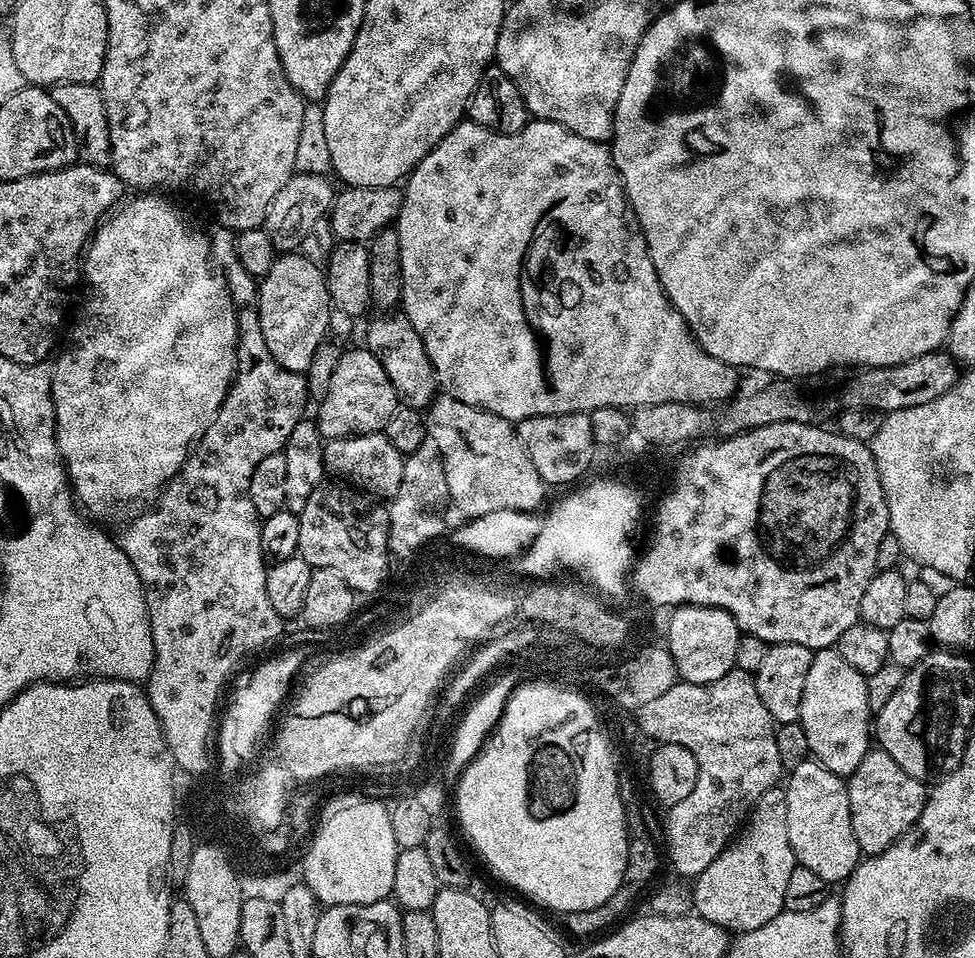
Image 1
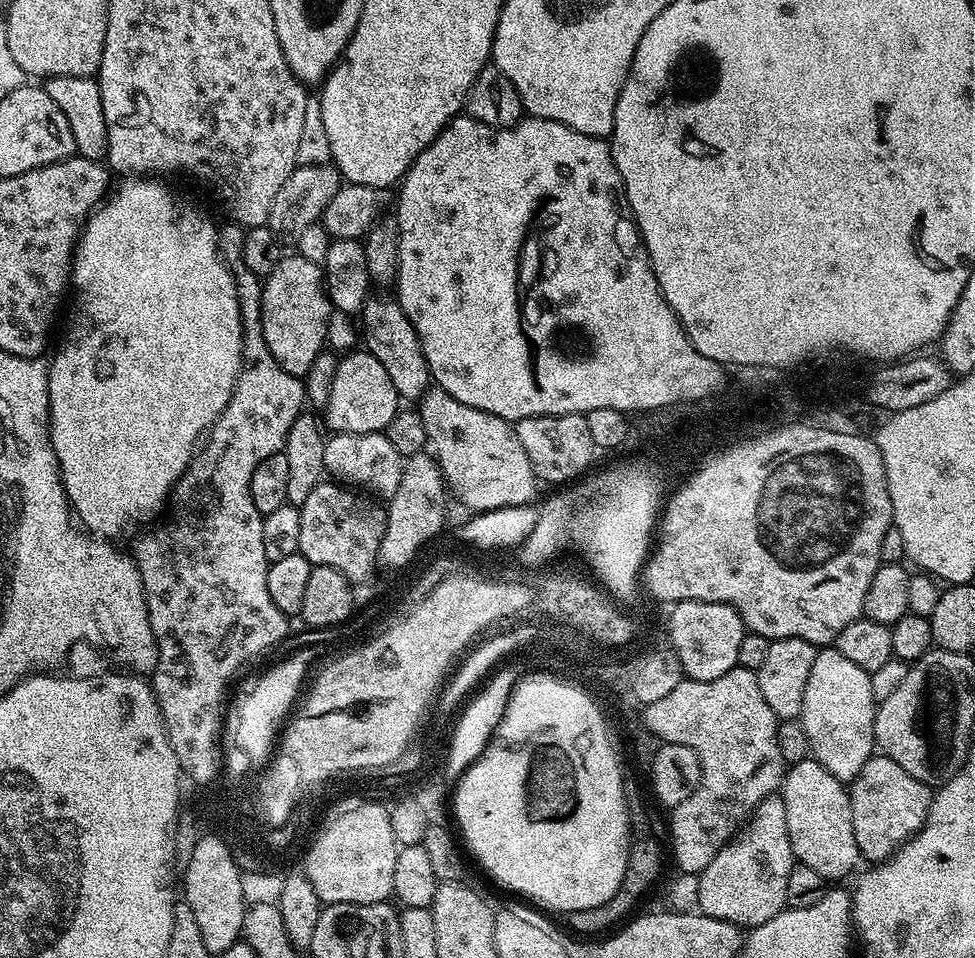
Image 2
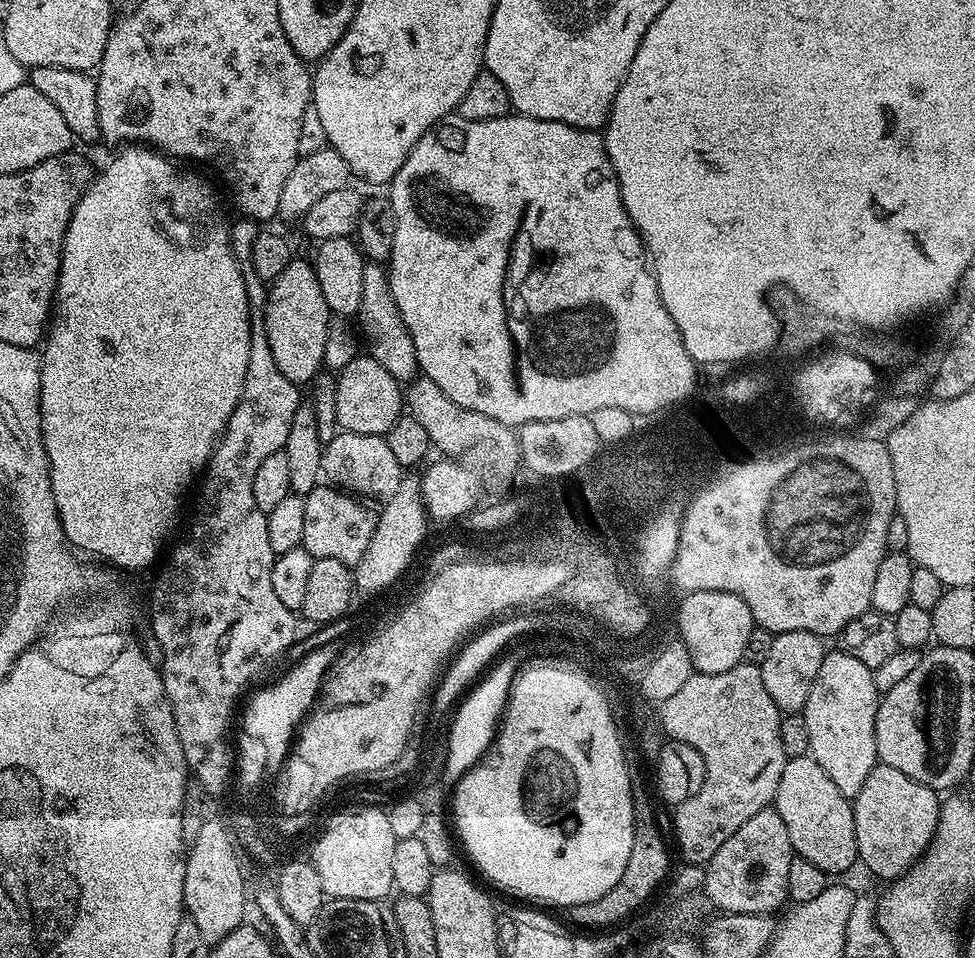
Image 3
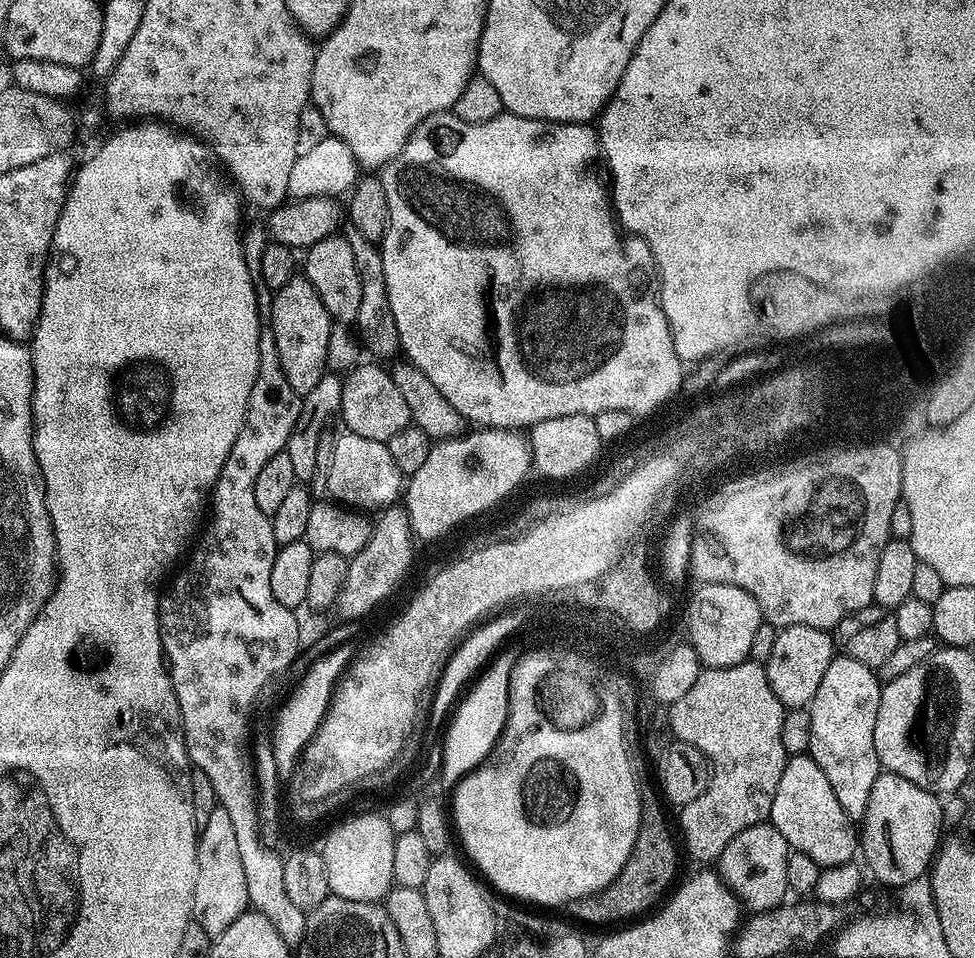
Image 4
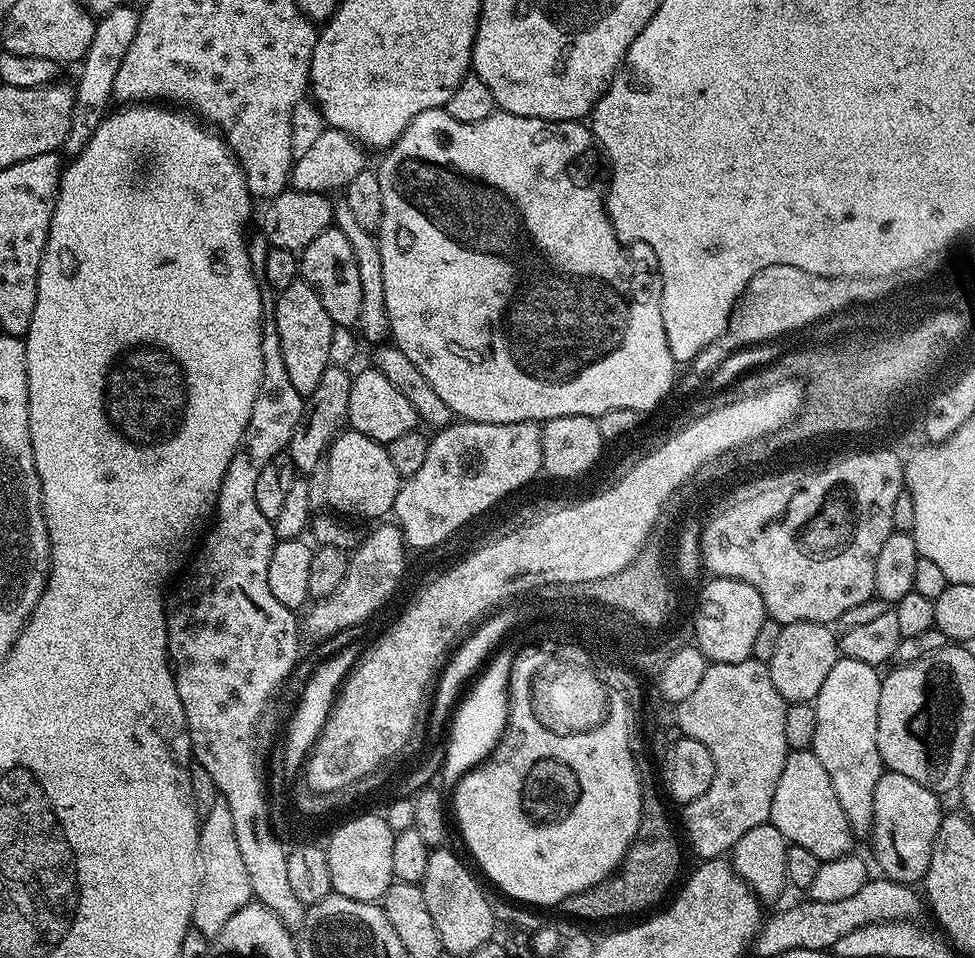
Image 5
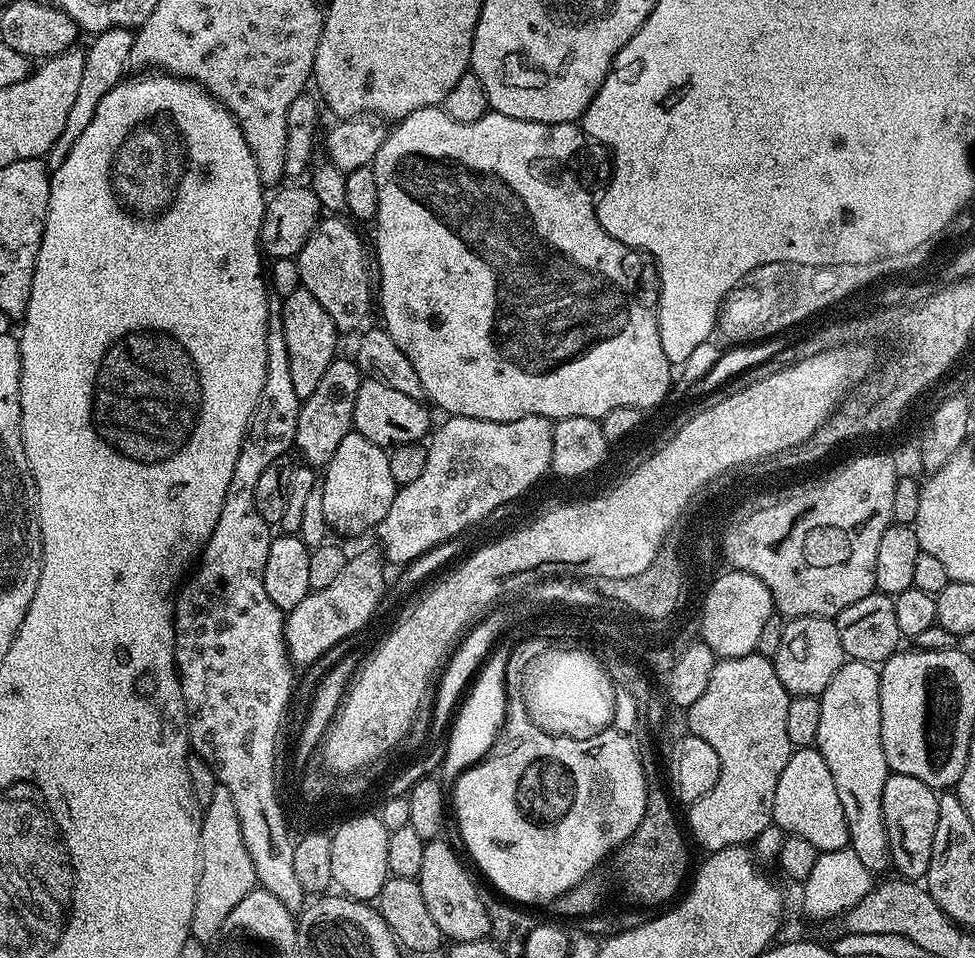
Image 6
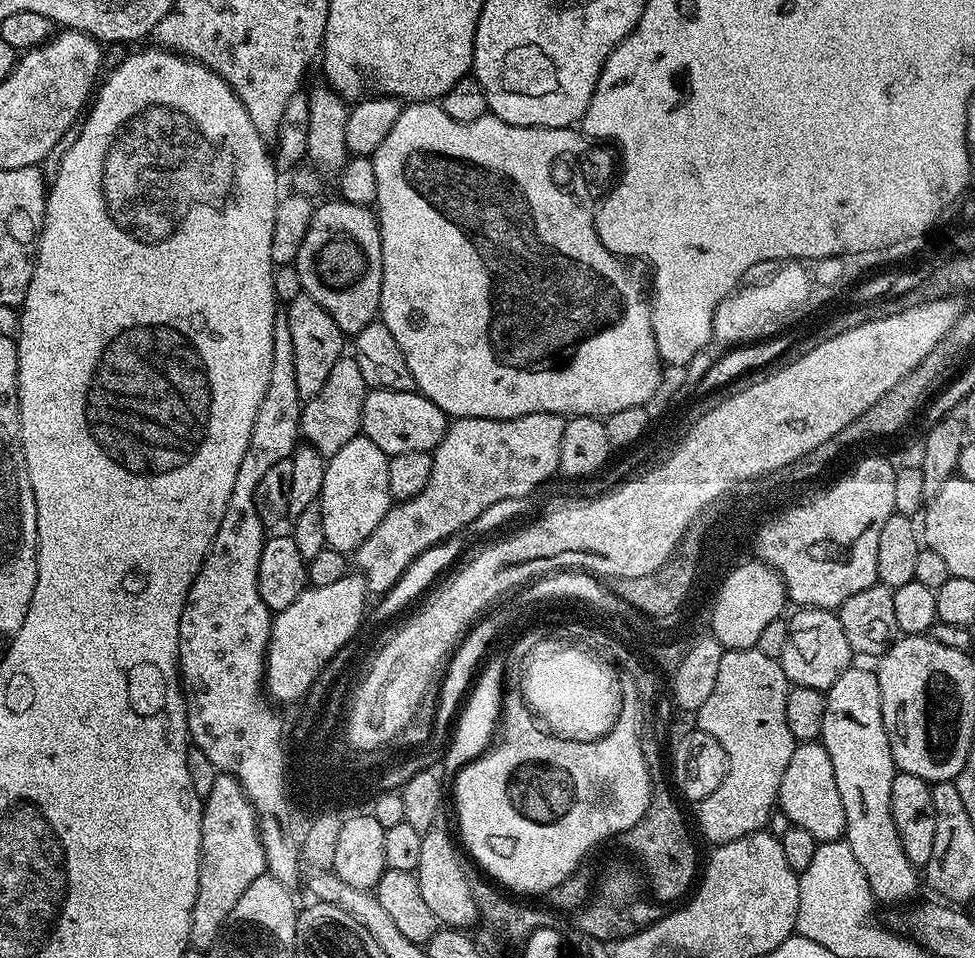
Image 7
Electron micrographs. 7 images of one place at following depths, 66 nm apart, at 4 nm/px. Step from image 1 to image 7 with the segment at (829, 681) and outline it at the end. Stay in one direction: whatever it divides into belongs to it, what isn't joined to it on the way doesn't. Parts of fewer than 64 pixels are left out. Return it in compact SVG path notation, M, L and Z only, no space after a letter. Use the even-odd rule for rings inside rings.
M849 666L826 689L824 701L826 714L822 718L820 740L824 749L830 754L830 766L834 766L834 782L838 782L838 794L842 798L842 810L846 810L846 830L844 836L850 850L854 850L854 858L858 858L858 866L862 866L862 874L870 882L870 890L877 901L884 904L900 904L908 900L916 892L922 880L916 877L917 865L906 858L902 850L902 842L898 838L898 830L894 826L894 816L890 810L890 786L894 786L897 766L890 754L890 742L884 729L882 706L880 705L880 687L875 671L867 672L864 668Z

